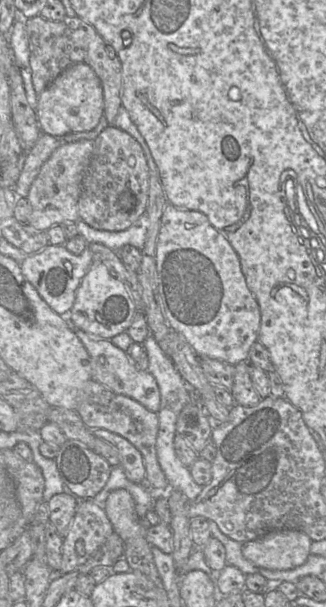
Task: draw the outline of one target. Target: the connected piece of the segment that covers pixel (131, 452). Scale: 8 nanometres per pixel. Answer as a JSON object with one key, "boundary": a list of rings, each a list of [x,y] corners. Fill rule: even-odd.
{"boundary":[[[105,429],[91,430],[96,438],[114,445],[119,454],[120,466],[128,480],[133,483],[144,483],[145,467],[141,453],[127,439]]]}

